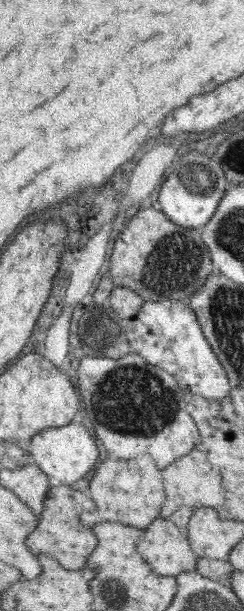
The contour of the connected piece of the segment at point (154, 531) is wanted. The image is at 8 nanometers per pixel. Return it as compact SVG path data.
M184 507L177 508L175 517L162 518L160 516L142 530L142 537L137 542L135 550L141 560L147 561L154 574L176 577L181 572L191 572L197 568L198 556L191 549L189 539L187 539L187 520L190 516L191 510Z

